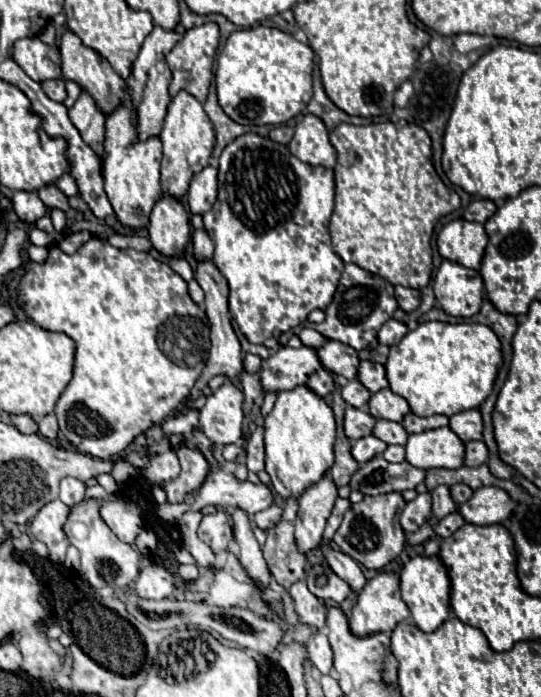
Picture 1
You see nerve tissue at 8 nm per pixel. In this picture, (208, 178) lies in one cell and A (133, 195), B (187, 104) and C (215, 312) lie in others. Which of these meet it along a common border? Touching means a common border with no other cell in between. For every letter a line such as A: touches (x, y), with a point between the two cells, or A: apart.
A: apart
B: touches (191, 180)
C: apart

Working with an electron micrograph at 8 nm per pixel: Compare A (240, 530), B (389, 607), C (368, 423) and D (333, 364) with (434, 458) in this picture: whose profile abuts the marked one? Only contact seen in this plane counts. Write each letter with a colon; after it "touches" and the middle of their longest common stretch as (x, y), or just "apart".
A: apart
B: apart
C: apart
D: apart

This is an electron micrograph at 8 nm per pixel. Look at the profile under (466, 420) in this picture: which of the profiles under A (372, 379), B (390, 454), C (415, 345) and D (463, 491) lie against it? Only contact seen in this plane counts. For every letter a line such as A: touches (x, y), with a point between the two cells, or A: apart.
A: apart
B: apart
C: touches (462, 411)
D: apart

